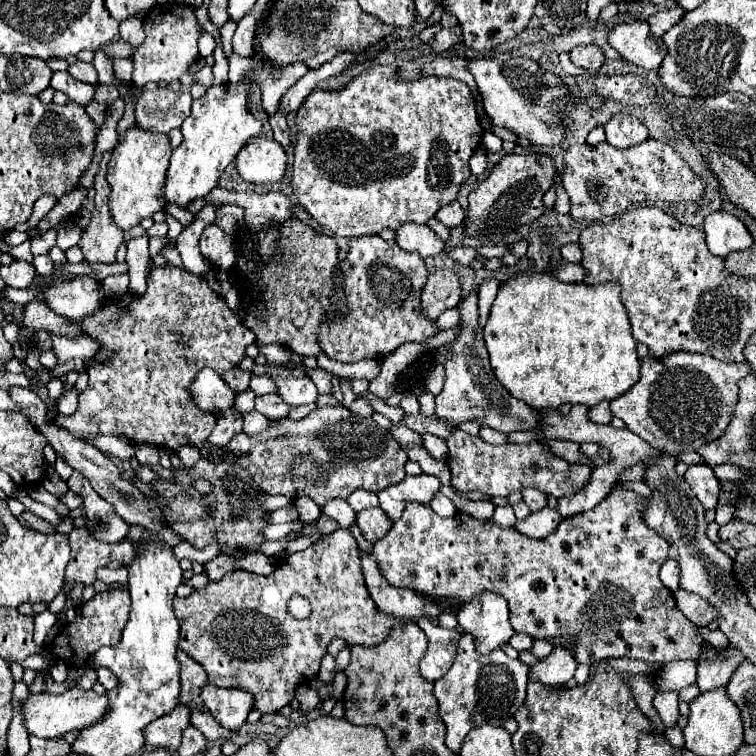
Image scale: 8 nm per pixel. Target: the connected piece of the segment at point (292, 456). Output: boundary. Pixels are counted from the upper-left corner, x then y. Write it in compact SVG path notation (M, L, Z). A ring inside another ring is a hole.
M318 406L302 420L292 418L280 418L272 420L268 430L260 434L246 434L238 432L232 436L232 440L222 446L224 460L230 464L240 464L248 470L254 484L260 488L260 492L266 494L282 494L292 500L300 496L310 496L318 506L324 506L326 502L334 498L348 498L354 490L364 488L370 492L380 492L388 486L398 484L406 472L404 464L408 460L406 452L398 446L394 436L388 430L382 430L372 418L360 418L360 416L348 416L344 418L344 406Z

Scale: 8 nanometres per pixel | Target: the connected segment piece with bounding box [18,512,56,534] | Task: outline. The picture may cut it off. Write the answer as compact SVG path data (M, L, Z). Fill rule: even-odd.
M24 512L22 516L18 516L18 522L20 522L22 526L26 526L26 528L30 528L30 530L36 530L36 532L42 532L42 534L54 534L54 532L56 532L56 528L54 528L50 522L46 522L46 520L34 516L32 512Z

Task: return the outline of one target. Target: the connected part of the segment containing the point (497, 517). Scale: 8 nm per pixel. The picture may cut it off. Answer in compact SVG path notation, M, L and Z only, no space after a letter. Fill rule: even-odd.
M498 506L494 512L494 524L498 524L500 528L512 528L516 524L516 516L512 514L510 506Z

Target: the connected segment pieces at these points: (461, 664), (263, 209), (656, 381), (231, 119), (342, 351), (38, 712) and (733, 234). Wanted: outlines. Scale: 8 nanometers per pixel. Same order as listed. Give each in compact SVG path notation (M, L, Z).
M462 634L456 660L446 676L434 682L434 696L438 698L438 712L446 724L446 746L458 754L466 734L472 726L494 724L502 726L514 712L524 704L528 684L528 666L520 660L508 658L502 650L494 650L492 654L476 654L474 638L470 634Z
M220 186L206 196L208 202L216 206L222 204L238 204L246 210L246 224L260 226L264 222L288 222L294 218L294 202L282 192L268 192L268 194L254 194L254 192L228 192Z
M676 352L664 358L648 354L642 360L640 380L626 394L612 400L610 410L616 418L624 420L628 430L660 452L668 452L672 456L696 452L702 444L724 434L734 414L738 380L750 372L752 368L748 362L726 364L690 352Z
M244 80L240 84L211 86L202 98L196 98L192 104L190 116L182 122L182 144L172 152L170 166L164 182L164 200L174 202L180 208L186 208L192 200L206 196L224 174L226 166L236 158L244 142L252 140L262 132L262 122L254 118L248 110L252 82Z
M380 236L352 238L348 258L338 262L338 270L334 274L336 274L334 280L340 282L340 288L346 296L346 316L342 320L324 322L318 330L318 344L328 358L338 360L342 364L352 364L364 358L382 362L386 356L396 352L398 346L406 342L426 344L432 336L440 332L436 322L428 320L420 310L420 294L426 286L426 276L428 276L424 260L418 254L404 252L394 240L386 242Z
M72 688L64 694L30 694L24 702L24 722L30 734L38 738L58 738L72 730L86 730L100 722L108 710L108 696L98 696L94 690Z
M716 210L704 218L704 234L710 252L716 256L746 250L754 244L746 226L726 210Z

